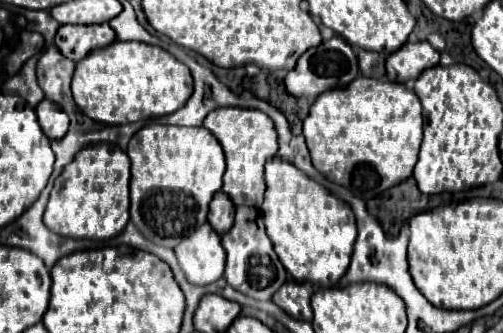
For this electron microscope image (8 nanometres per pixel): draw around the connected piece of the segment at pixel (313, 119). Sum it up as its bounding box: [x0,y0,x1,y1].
[303,77,423,201]

